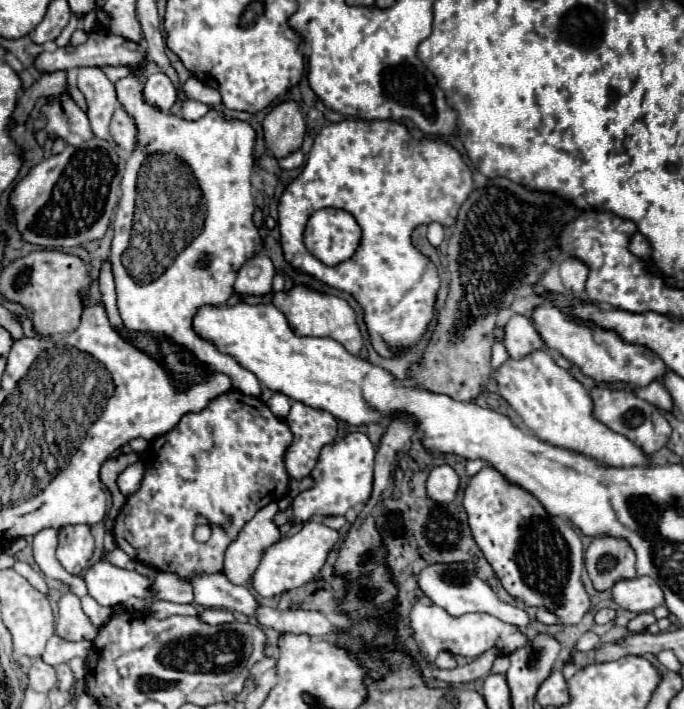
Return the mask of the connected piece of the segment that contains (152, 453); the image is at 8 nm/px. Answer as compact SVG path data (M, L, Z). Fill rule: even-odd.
M237 389L215 397L207 409L195 415L185 415L177 427L149 443L143 455L145 477L141 487L127 497L127 503L115 519L115 545L131 559L141 561L155 571L177 573L185 581L193 581L197 575L205 573L221 573L225 549L237 539L243 525L251 521L261 507L287 495L289 475L285 469L285 453L291 443L293 433L289 425L275 417L261 399L243 395ZM199 523L207 523L213 529L207 543L197 543L193 539L193 529Z

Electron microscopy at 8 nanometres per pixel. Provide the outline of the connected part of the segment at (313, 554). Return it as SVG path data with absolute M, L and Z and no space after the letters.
M309 519L303 523L301 531L297 531L293 537L283 537L279 539L273 547L265 551L261 557L259 567L251 575L251 585L261 597L275 597L281 593L287 593L291 589L297 589L305 583L309 583L313 577L319 575L321 567L325 565L325 559L329 551L335 547L339 541L339 533L335 529L325 527L317 519Z

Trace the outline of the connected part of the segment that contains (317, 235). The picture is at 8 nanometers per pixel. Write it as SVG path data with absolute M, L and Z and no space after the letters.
M321 209L315 211L303 233L303 243L321 263L335 267L353 257L361 241L361 227L349 211Z

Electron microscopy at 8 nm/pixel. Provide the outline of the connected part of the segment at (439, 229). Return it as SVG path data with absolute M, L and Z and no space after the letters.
M431 223L431 225L429 225L429 231L427 231L427 239L429 239L429 243L431 243L433 247L441 245L441 241L445 239L445 229L443 229L443 225Z

